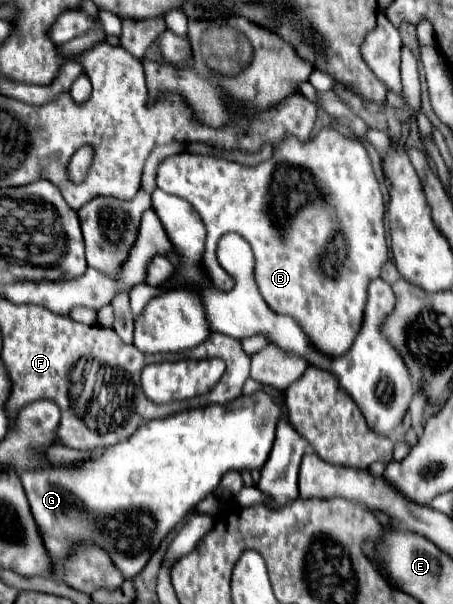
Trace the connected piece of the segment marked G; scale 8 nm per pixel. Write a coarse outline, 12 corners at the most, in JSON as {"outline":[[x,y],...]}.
{"outline":[[269,394],[23,472],[49,558],[135,578],[227,472],[265,464]]}

